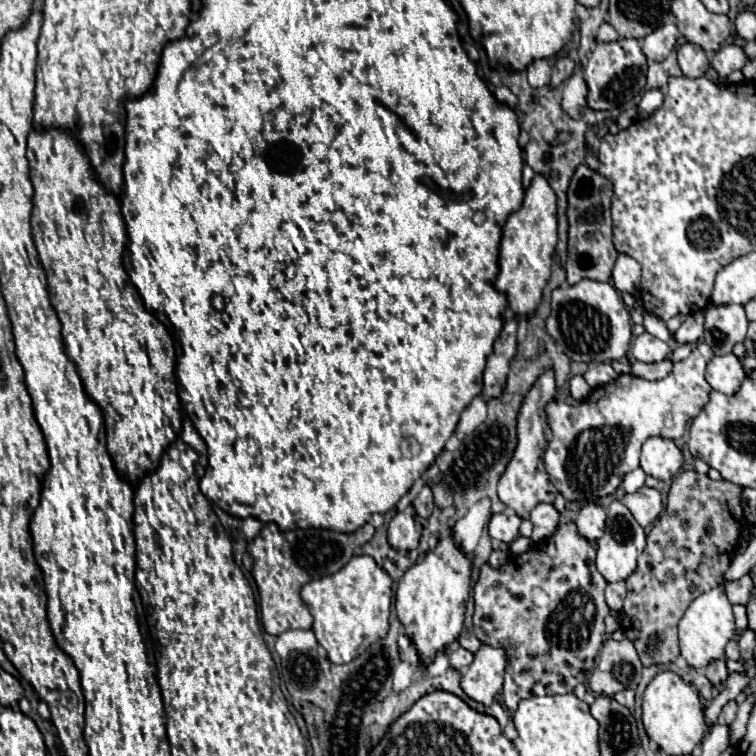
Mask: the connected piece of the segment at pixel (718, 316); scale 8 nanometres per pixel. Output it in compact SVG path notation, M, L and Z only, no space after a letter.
M740 304L712 306L706 310L704 342L716 356L730 354L738 342L746 340L748 320Z

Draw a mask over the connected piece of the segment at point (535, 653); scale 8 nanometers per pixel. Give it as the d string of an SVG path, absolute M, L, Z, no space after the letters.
M574 522L560 524L554 536L536 544L522 556L512 556L506 564L492 568L490 564L480 566L480 576L474 586L474 636L492 648L504 648L508 660L508 672L512 674L514 686L504 686L504 704L510 712L516 710L520 698L544 696L544 694L568 694L582 684L594 666L594 658L600 652L606 632L604 618L610 612L604 590L606 580L594 566L596 548L584 536L580 536Z

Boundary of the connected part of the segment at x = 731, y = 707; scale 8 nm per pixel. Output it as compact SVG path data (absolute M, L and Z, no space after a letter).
M730 700L730 702L722 708L722 712L720 712L720 716L718 716L718 722L720 722L720 724L732 724L734 718L736 718L736 710L738 710L736 700Z

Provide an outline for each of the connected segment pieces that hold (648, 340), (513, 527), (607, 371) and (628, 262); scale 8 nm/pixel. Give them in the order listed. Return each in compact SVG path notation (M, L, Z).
M644 332L644 334L634 338L632 354L640 362L660 362L670 354L670 348L668 348L666 342L662 342L656 336Z
M502 512L502 514L492 514L488 532L494 542L510 544L518 538L518 526L520 526L520 518L514 512Z
M592 364L592 366L586 370L586 374L584 374L586 382L588 382L592 388L610 384L612 380L616 380L616 376L618 376L618 374L614 372L614 368L612 368L610 364Z
M620 254L614 270L612 270L612 282L616 286L618 292L628 292L632 296L638 298L638 290L640 290L640 264L628 256L628 254Z

